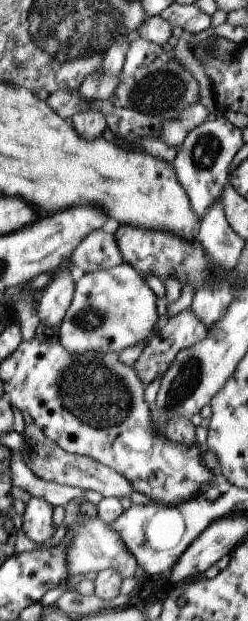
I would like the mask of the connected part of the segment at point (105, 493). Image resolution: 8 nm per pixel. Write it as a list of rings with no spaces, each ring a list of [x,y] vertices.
[[[34,423],[25,426],[22,436],[25,436],[27,444],[32,446],[32,450],[20,452],[21,458],[23,458],[23,462],[29,467],[29,470],[39,479],[54,481],[60,485],[79,487],[84,491],[95,491],[103,497],[127,498],[134,491],[131,484],[121,474],[89,456],[62,450],[53,440],[49,440]]]

